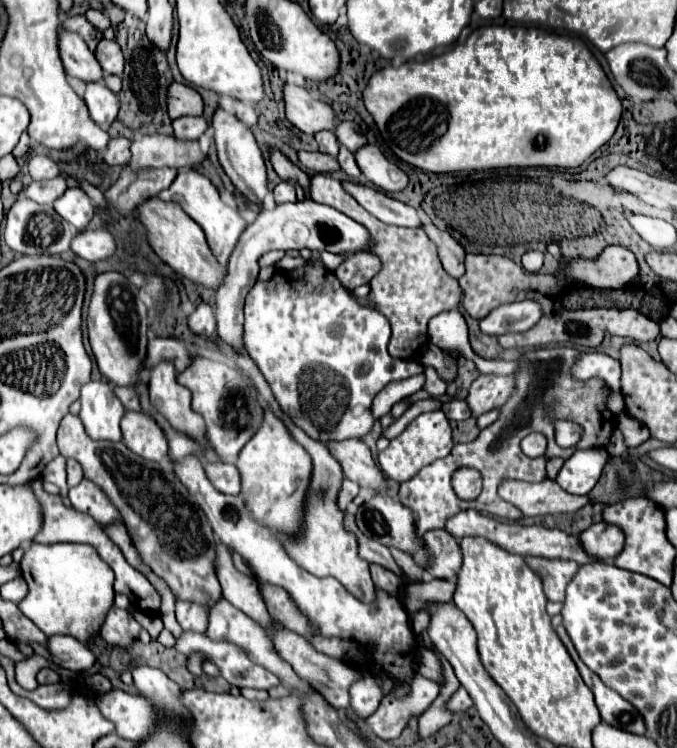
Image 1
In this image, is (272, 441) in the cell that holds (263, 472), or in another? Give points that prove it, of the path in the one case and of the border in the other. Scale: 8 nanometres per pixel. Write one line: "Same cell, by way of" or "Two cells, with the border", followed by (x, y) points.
Same cell, by way of (262, 455)

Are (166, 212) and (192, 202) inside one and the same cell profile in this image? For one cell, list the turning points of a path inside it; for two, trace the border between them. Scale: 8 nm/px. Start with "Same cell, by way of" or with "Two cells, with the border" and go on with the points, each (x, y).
Two cells, with the border (157, 196), (161, 201), (174, 202), (180, 205), (185, 213), (192, 217), (204, 230), (208, 245), (214, 252), (216, 259), (223, 266), (227, 266)

